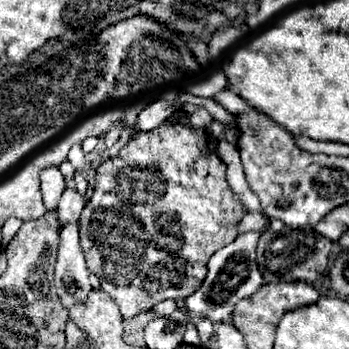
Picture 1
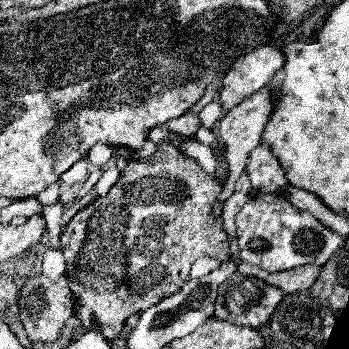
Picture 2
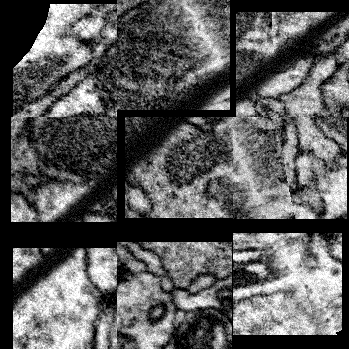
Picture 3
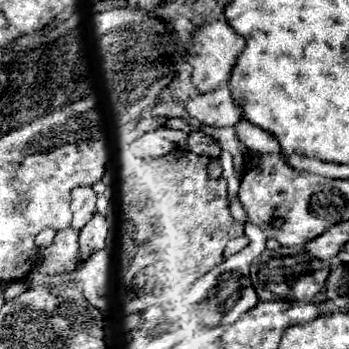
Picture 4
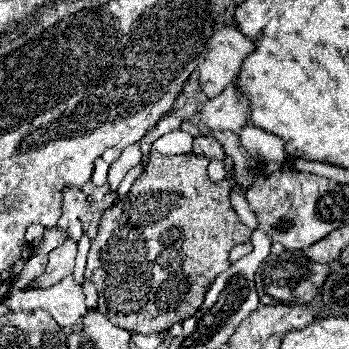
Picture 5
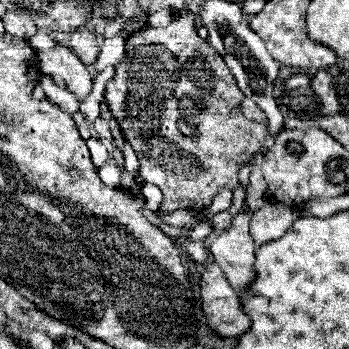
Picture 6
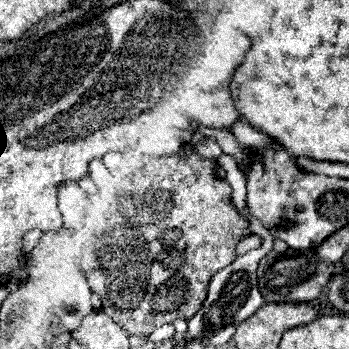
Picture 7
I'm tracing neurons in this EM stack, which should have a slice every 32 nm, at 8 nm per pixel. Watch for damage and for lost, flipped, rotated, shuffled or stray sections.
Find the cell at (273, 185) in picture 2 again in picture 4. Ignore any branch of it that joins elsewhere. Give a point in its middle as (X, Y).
(255, 141)

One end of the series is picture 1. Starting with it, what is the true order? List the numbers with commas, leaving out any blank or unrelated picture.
1, 7, 4, 5, 3, 6, 2

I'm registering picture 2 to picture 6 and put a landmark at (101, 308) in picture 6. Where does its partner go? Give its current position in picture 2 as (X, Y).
(170, 21)

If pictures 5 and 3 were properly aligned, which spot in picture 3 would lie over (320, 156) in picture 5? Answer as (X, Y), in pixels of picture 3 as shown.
(90, 323)

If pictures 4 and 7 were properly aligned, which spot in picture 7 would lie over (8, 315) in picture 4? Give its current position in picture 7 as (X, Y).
(9, 315)

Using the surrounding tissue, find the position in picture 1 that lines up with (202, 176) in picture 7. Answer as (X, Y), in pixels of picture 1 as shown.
(195, 146)

